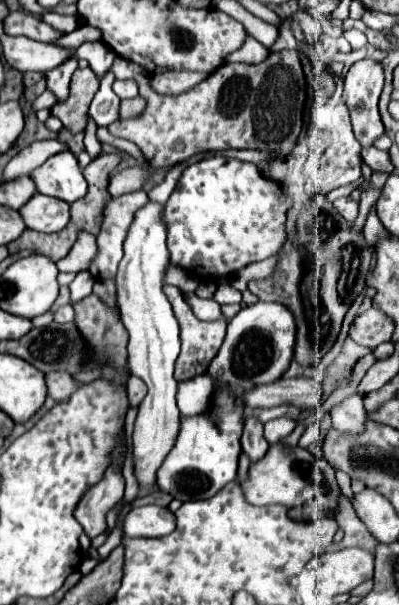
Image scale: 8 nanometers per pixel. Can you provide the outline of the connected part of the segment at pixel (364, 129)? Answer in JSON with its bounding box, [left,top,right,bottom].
[343,58,383,146]

